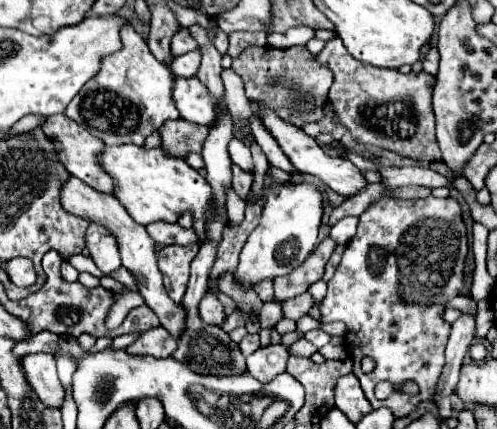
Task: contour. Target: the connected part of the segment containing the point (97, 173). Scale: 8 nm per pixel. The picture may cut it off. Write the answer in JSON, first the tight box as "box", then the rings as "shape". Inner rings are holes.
{"box":[40,115,112,193],"shape":[[[52,115],[46,117],[46,121],[40,125],[40,129],[44,131],[44,135],[54,143],[56,147],[56,155],[58,161],[66,167],[66,171],[78,179],[82,179],[84,183],[88,183],[90,187],[94,187],[96,191],[106,191],[112,193],[112,183],[110,177],[98,167],[98,151],[102,151],[104,143],[100,139],[96,139],[94,135],[90,135],[82,125],[78,125],[76,121],[72,121],[70,117],[62,115]]]}

